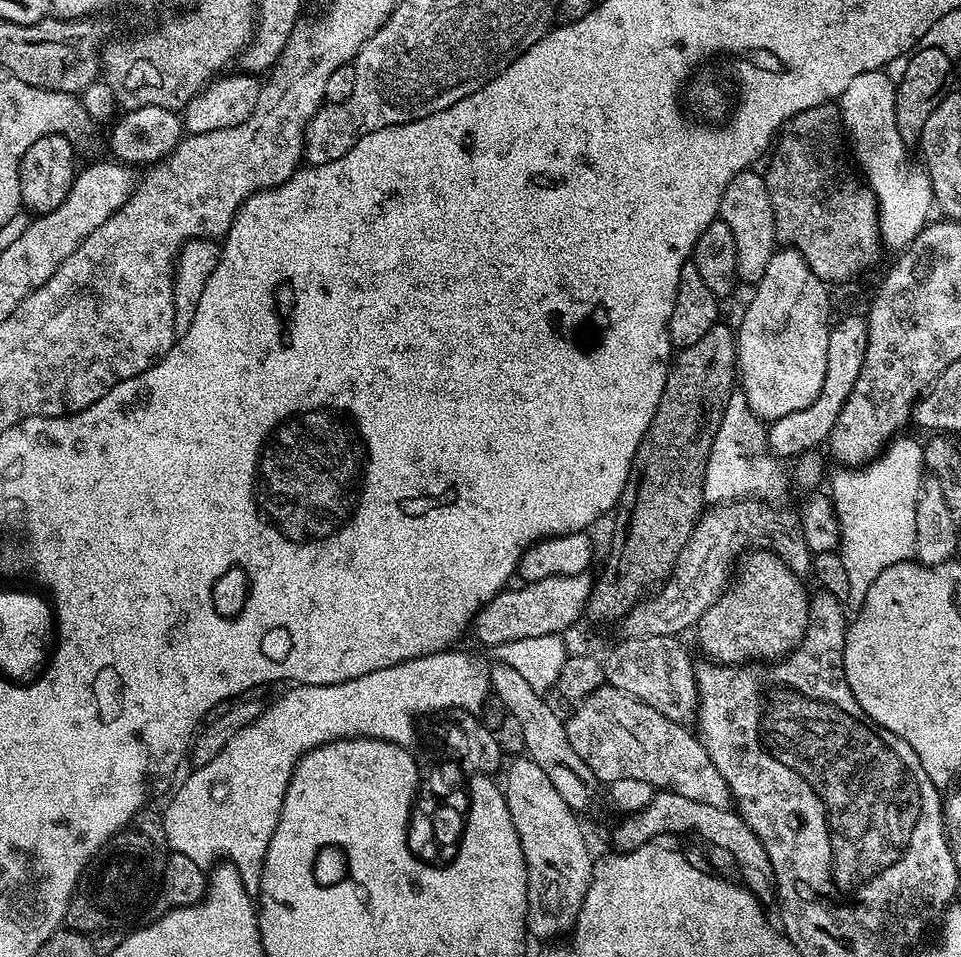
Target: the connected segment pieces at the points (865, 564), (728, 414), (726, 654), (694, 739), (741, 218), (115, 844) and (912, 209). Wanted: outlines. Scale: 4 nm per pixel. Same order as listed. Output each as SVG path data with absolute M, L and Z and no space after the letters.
M885 447L883 453L871 460L869 464L858 468L841 467L840 472L832 476L830 499L836 516L840 520L840 547L838 549L842 562L846 562L846 574L850 577L850 601L860 605L870 582L890 566L900 564L903 560L912 560L916 554L916 535L914 534L914 514L918 506L920 489L926 479L926 465L922 452L917 448Z
M733 391L726 402L726 410L722 414L722 426L718 426L718 434L714 434L714 442L710 446L710 458L706 462L706 478L704 479L704 495L712 502L736 502L741 498L764 498L774 496L790 482L790 476L784 473L779 459L768 451L768 429L765 421L755 416L750 402L743 391Z
M752 552L744 561L739 561L734 579L727 589L702 614L694 633L700 639L700 648L709 661L721 666L740 666L745 662L776 662L787 657L804 640L808 632L808 609L810 592L804 589L805 581L793 572L787 559L775 556L772 552Z
M611 686L594 690L567 717L566 727L570 746L590 766L597 781L638 778L638 782L650 782L657 790L670 790L706 806L726 808L733 803L726 778L718 774L718 766L714 766L699 735L687 732L685 725L676 724L658 714L654 706L646 706L622 690Z
M756 170L739 172L722 194L718 216L730 226L730 234L734 234L734 246L738 250L737 281L744 283L745 280L748 286L755 285L778 248L774 210L770 206L770 194L763 175Z
M141 810L136 813L131 824L123 832L112 837L98 853L98 861L89 863L86 869L86 875L82 880L82 891L72 897L72 902L68 906L67 923L73 929L89 934L97 930L112 930L116 928L123 920L136 920L152 904L152 899L157 899L158 893L162 888L164 879L164 861L166 859L166 849L168 848L168 839L164 822L159 811L148 812Z
M884 70L858 74L858 78L854 78L840 95L838 107L851 155L854 160L856 155L855 163L876 196L883 247L903 250L929 223L931 212L934 212L934 197L927 171L908 165L910 148L904 143L902 134L898 134L898 118L894 118L896 84L888 74Z

